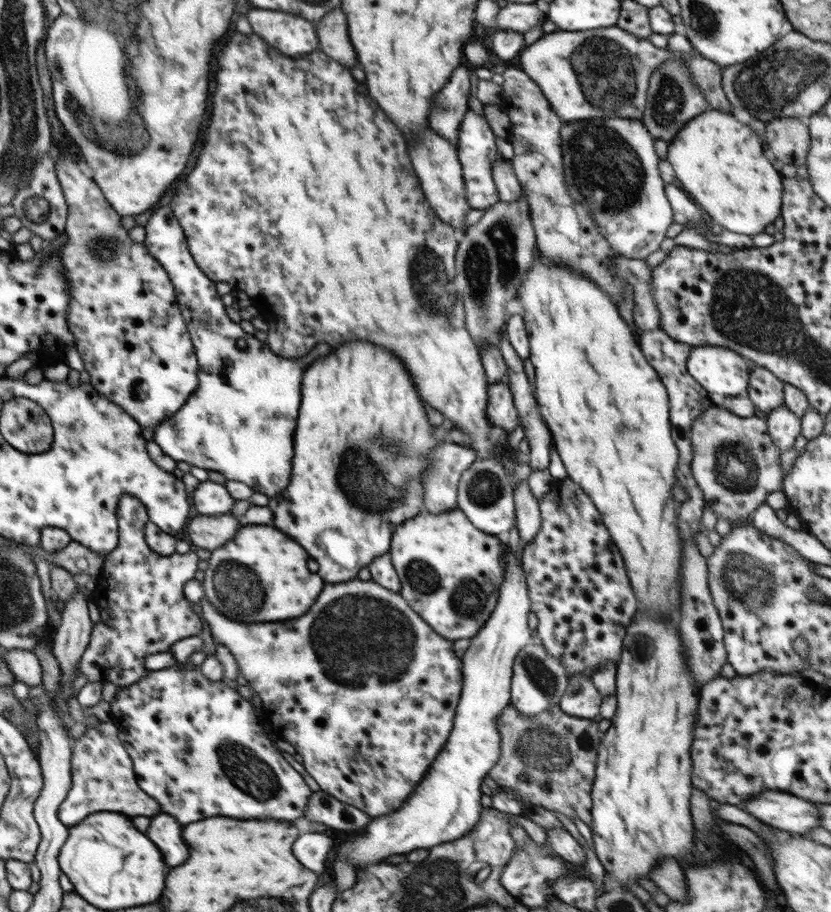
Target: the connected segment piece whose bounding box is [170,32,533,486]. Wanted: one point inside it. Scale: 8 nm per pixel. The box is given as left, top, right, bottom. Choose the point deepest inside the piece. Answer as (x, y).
(300, 170)

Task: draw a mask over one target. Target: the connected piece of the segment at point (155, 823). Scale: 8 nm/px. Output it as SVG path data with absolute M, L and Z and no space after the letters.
M158 813L152 818L146 834L152 838L152 842L156 842L168 866L178 866L188 858L188 846L182 842L182 826L176 822L176 818Z

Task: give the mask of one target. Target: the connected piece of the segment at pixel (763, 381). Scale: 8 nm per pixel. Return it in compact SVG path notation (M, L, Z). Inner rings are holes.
M756 367L749 374L748 397L755 408L768 414L783 404L783 383L764 367Z

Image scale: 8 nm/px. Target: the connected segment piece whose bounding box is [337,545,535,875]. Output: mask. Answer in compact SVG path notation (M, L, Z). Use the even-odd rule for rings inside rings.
M509 545L505 547L504 581L500 597L491 617L461 658L463 687L456 708L453 727L444 748L435 756L428 772L406 802L396 811L371 820L360 834L348 840L337 859L343 855L352 860L356 874L370 865L379 865L390 855L412 849L430 849L464 837L480 820L483 811L480 798L484 778L496 764L501 753L501 734L497 726L499 714L511 698L511 678L515 656L535 634L528 625L532 604L528 597L526 573Z

